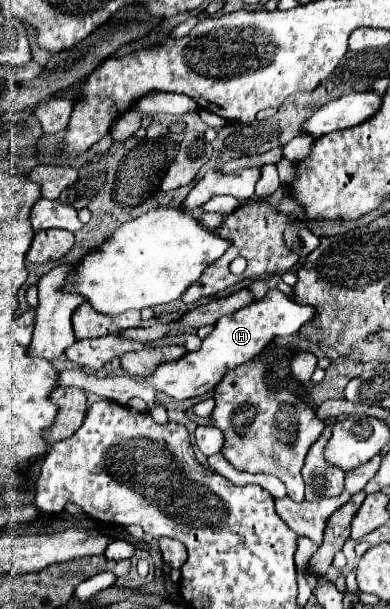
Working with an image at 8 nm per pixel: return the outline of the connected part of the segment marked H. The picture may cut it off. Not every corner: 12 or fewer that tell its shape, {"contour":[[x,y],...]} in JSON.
{"contour":[[280,290],[224,316],[198,352],[146,380],[60,372],[60,386],[126,404],[188,400],[296,334],[310,306]]}

